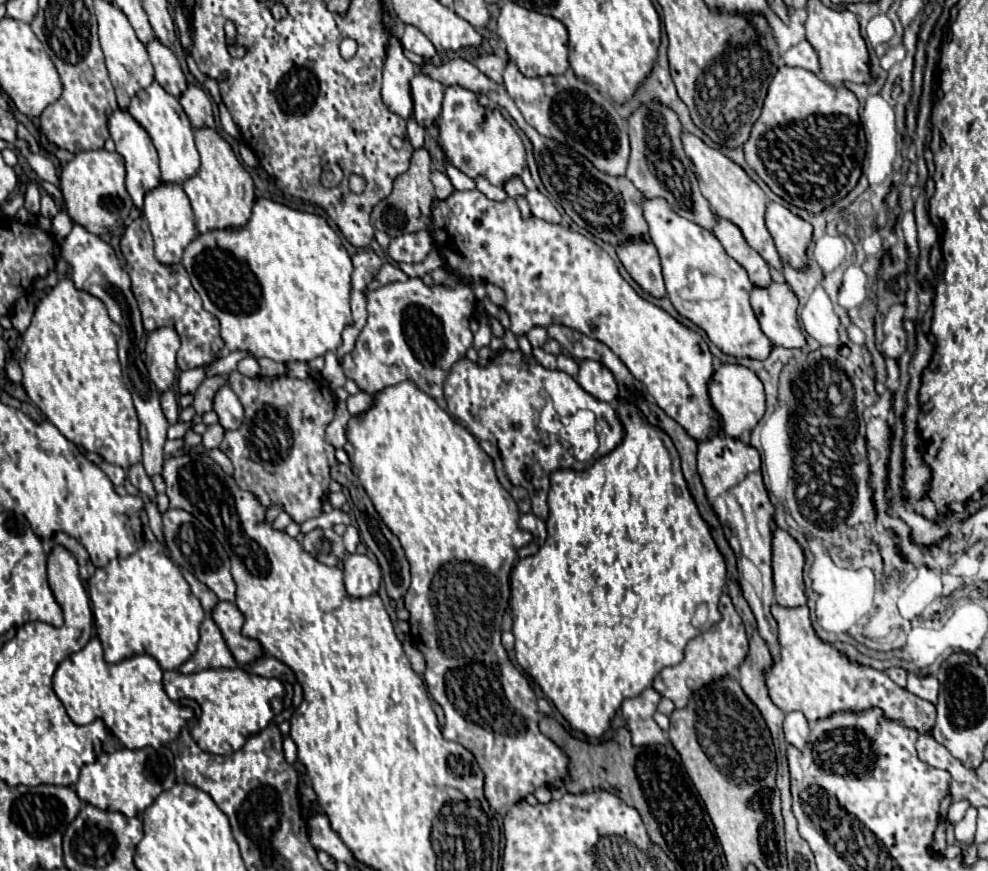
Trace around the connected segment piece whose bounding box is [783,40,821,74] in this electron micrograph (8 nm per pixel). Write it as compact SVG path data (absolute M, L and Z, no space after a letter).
M803 40L803 42L799 42L797 46L789 48L789 50L783 54L783 58L785 58L785 64L787 64L787 66L805 68L805 70L809 70L809 72L813 72L813 74L819 74L819 72L821 72L821 70L819 70L817 52L813 50L813 46L811 46L807 40Z

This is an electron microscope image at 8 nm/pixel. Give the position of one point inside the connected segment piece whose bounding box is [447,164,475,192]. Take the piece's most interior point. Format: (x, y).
(461, 182)

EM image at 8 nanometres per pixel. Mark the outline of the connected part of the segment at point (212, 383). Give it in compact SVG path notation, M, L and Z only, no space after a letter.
M219 376L205 378L201 382L201 386L193 394L193 408L195 408L197 416L203 416L205 412L211 412L211 408L213 408L213 396L215 396L215 392L217 392L217 388L221 384L225 384L225 380L219 378Z

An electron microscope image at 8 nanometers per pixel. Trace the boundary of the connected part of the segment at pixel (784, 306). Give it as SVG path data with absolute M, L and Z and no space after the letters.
M773 282L769 288L753 288L751 306L763 334L783 348L807 346L797 322L797 296L787 284Z

